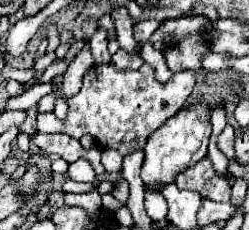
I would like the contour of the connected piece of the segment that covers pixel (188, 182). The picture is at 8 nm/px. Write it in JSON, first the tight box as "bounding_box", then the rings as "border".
{"bounding_box":[174,157,232,201],"border":[[[208,157],[200,159],[196,165],[188,167],[184,173],[176,175],[174,183],[178,185],[178,189],[196,191],[202,197],[212,201],[230,201],[230,193],[232,193],[232,185],[228,185],[224,175],[214,171],[212,161]]]}

